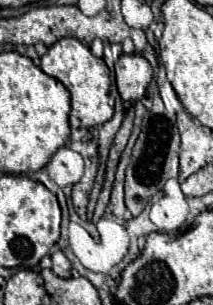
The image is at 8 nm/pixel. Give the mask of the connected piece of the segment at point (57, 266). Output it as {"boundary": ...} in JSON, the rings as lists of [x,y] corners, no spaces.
{"boundary":[[[56,250],[50,256],[50,260],[52,260],[52,272],[56,276],[60,276],[60,278],[70,278],[72,276],[72,266],[70,266],[70,260],[64,256],[64,252]]]}

